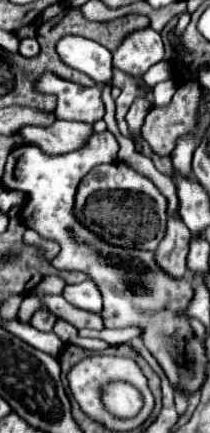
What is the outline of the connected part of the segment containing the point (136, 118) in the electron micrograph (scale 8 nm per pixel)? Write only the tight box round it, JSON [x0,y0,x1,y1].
[126,99,152,141]

